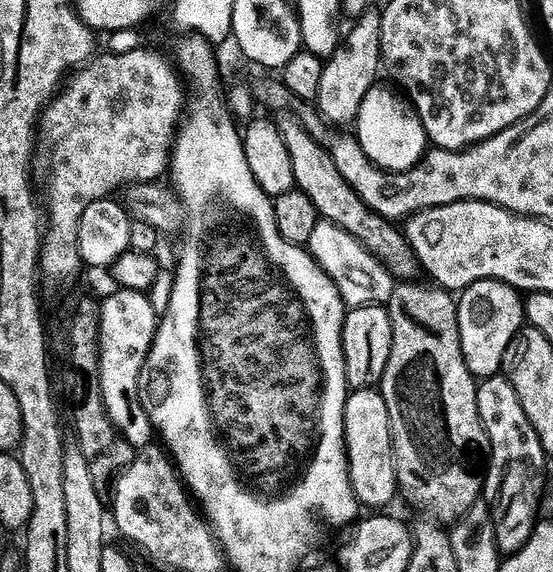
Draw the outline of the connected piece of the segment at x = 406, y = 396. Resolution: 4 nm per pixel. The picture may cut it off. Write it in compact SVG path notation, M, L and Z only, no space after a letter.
M397 283L386 305L392 323L392 349L384 375L379 377L378 391L389 411L399 495L405 496L427 519L441 526L452 526L484 495L486 449L489 443L478 412L478 381L470 374L460 350L453 293L431 283L420 283Z

